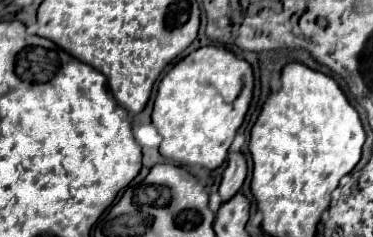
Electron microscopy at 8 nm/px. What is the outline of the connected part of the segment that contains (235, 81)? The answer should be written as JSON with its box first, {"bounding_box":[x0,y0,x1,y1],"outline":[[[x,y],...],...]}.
{"bounding_box":[153,46,253,168],"outline":[[[203,46],[187,54],[159,82],[153,104],[153,124],[163,138],[159,152],[177,164],[219,168],[249,110],[253,82],[251,64],[223,46]]]}

